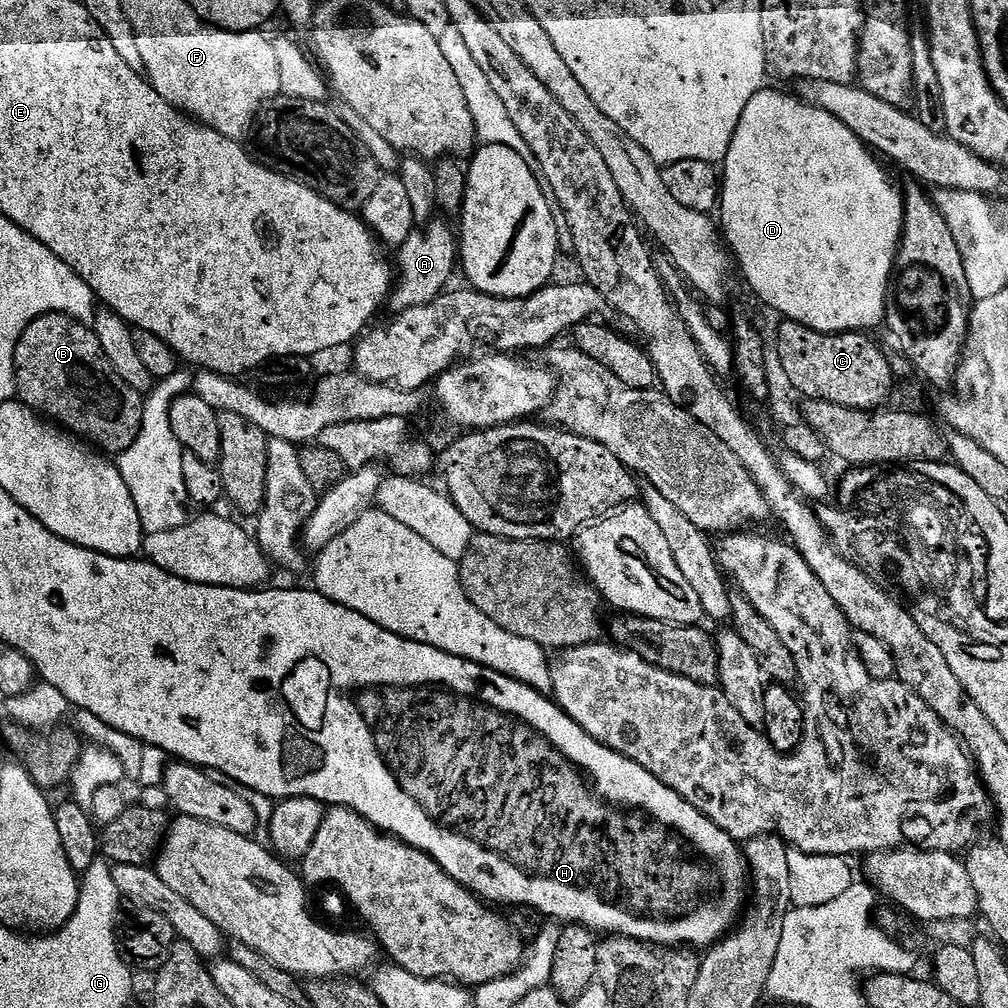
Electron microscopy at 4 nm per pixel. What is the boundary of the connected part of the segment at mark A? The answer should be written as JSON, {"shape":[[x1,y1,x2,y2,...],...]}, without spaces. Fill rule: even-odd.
{"shape":[[437,218,432,221,424,230,413,229,412,233,402,247,397,249,396,256,396,277,392,291,386,301,391,313,405,312,414,309,415,306,424,306,432,302,447,289,446,285,451,276,452,270,458,264,458,242,455,233,452,232,447,221]]}

